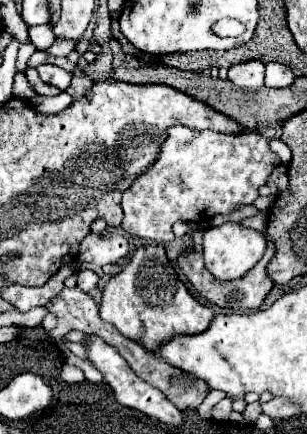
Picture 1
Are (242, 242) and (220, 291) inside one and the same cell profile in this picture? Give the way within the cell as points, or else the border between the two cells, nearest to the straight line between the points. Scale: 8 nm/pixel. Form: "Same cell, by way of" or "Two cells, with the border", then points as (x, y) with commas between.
Two cells, with the border (201, 251), (204, 256), (205, 268), (217, 280), (237, 281), (238, 279), (243, 279), (261, 261), (266, 248), (266, 240), (262, 231)

